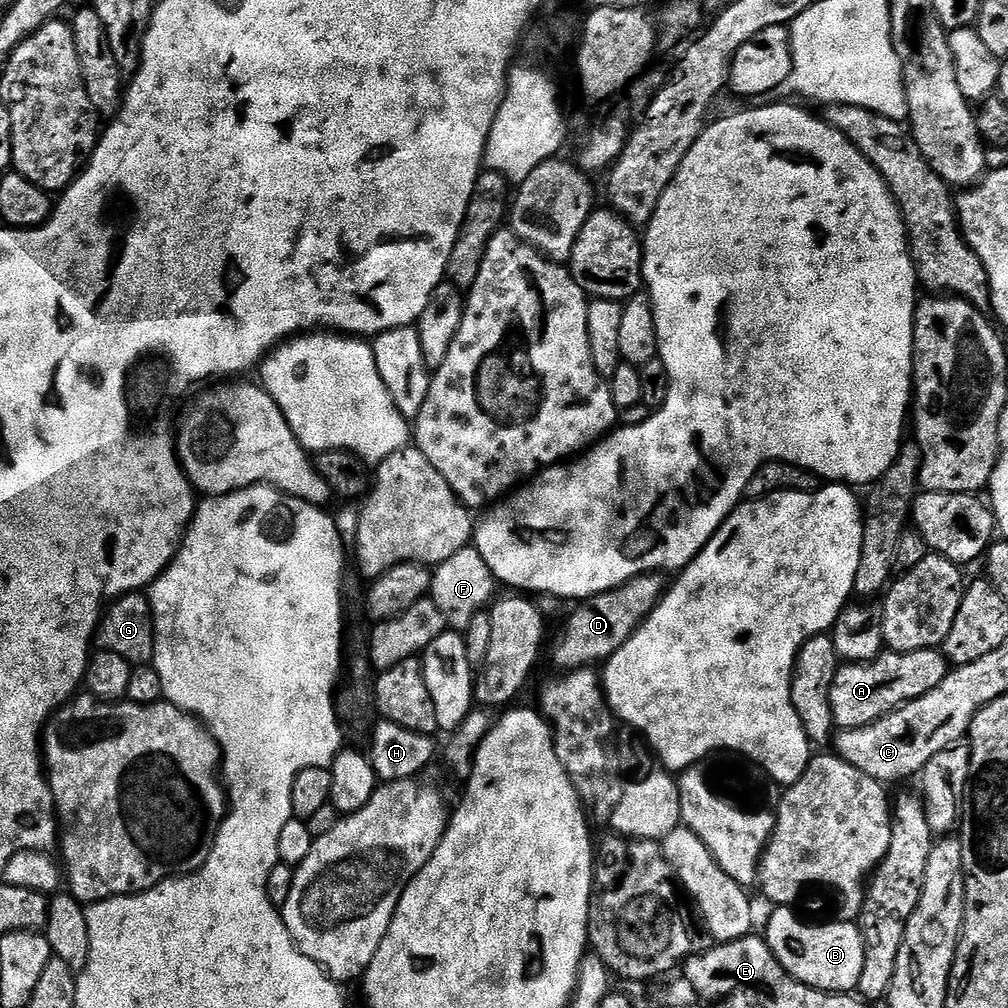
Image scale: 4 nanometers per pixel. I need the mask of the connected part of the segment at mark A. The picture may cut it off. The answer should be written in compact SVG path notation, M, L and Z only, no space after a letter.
M935 648L913 652L881 651L878 658L868 664L841 663L830 686L830 710L832 723L837 729L861 728L875 720L881 720L896 708L909 704L922 694L930 694L934 686L942 682L950 671L948 659L943 651Z

